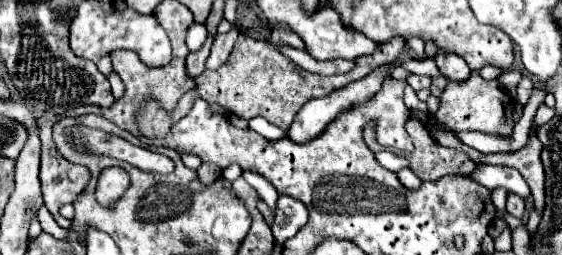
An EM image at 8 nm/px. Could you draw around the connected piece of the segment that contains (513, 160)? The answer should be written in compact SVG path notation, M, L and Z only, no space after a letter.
M536 128L530 134L524 148L510 154L484 154L484 164L504 164L516 168L528 182L534 198L534 208L538 214L544 210L544 168L540 164L540 140Z

